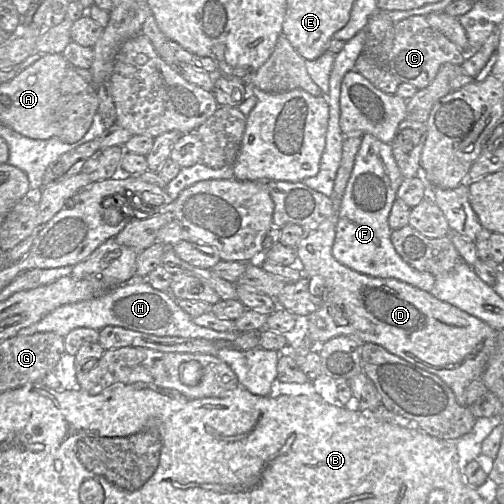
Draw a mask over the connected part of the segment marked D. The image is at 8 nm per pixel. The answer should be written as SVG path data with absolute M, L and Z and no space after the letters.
M345 136L344 138L342 159L336 174L333 192L330 196L335 208L335 215L322 222L314 231L305 234L296 247L297 265L300 267L303 276L321 276L325 281L324 292L320 299L320 307L307 315L308 331L302 341L301 352L310 352L310 350L313 350L313 346L324 344L336 336L349 336L361 343L378 344L392 354L438 376L451 388L457 402L460 405L466 406L466 388L472 381L481 379L494 352L499 331L492 329L482 320L460 310L456 306L439 300L430 292L397 279L377 278L359 273L338 262L332 255L332 246L336 234L337 212L353 170L361 138L362 136Z

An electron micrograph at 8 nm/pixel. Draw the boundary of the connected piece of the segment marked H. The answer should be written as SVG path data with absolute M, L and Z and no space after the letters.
M135 280L98 297L60 306L37 323L21 329L17 336L53 332L65 337L77 328L101 330L106 326L120 326L156 336L203 338L211 341L232 341L240 334L238 331L216 331L195 324L193 318L178 305L170 292L155 289L146 280Z

